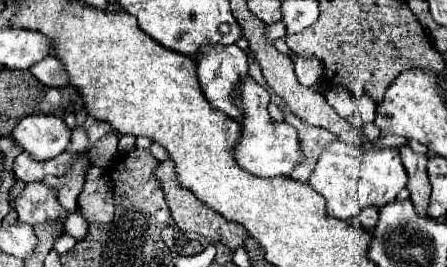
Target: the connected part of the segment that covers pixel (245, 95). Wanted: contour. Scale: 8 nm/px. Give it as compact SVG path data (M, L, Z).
M246 76L240 80L238 88L234 90L236 104L244 110L242 120L240 120L240 140L234 146L234 158L236 162L256 174L256 176L288 176L290 170L302 162L302 152L300 152L300 140L296 134L296 128L290 126L288 122L274 122L268 114L270 95L264 86L260 86L254 78Z

